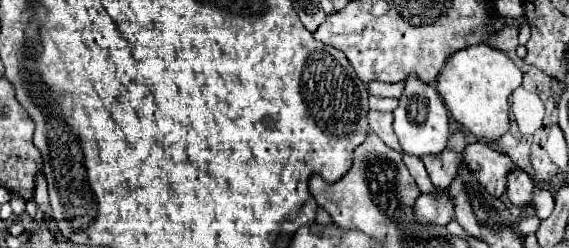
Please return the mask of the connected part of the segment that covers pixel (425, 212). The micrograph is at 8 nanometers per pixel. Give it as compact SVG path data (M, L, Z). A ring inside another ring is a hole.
M437 188L435 194L421 194L415 202L415 216L421 224L441 224L445 226L447 222L455 220L453 212L455 204L449 196L449 190Z

